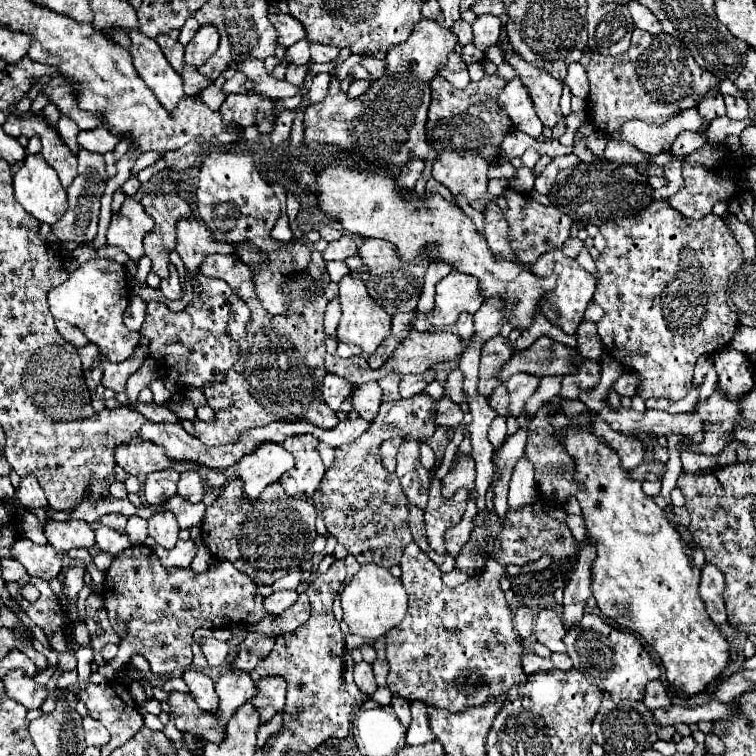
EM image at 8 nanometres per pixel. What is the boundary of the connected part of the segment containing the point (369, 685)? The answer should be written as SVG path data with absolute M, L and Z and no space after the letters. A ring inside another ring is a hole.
M365 661L357 663L355 669L353 669L353 673L355 673L355 683L357 683L357 687L361 689L361 693L371 695L371 693L377 691L377 683L375 683L373 669L371 669L369 663L365 663Z

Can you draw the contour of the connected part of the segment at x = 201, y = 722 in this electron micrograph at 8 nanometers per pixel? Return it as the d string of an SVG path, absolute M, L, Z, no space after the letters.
M171 691L167 703L171 707L173 723L181 731L203 737L205 741L221 741L225 737L225 729L215 721L215 717L201 711L189 695Z

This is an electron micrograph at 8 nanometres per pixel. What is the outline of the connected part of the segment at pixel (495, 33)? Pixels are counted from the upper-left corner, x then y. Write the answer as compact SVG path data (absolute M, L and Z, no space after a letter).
M479 15L473 23L473 45L477 45L477 49L485 51L487 47L495 45L499 41L501 35L501 19L495 15Z

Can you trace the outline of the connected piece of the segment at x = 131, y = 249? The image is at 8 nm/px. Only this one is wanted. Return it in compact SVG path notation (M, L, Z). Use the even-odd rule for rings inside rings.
M127 197L121 211L111 217L111 225L107 229L107 243L121 247L133 261L139 261L143 251L143 239L153 231L153 219L145 213L143 205Z

